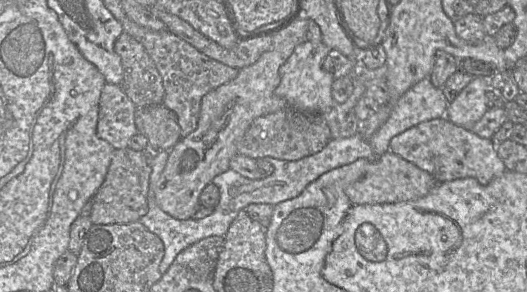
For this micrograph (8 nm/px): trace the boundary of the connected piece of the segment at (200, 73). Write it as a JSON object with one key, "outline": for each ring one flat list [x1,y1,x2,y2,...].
{"outline":[[128,17,121,24,123,31,139,41,154,62,162,77,165,92,162,104,176,114,181,137,187,136,197,127,203,96,233,80,240,70,206,56,168,30,153,31,136,24]]}

